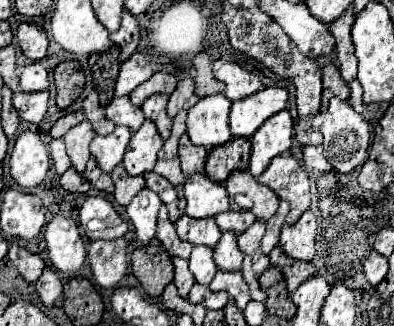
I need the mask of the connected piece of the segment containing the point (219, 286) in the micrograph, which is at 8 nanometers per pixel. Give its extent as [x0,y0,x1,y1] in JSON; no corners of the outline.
[209,270,249,310]

